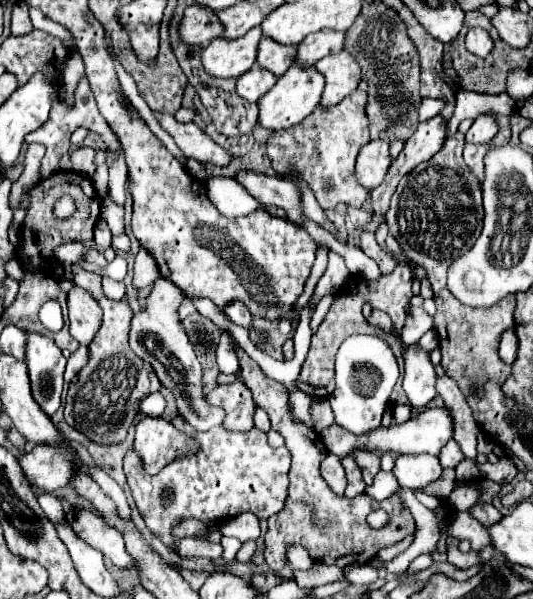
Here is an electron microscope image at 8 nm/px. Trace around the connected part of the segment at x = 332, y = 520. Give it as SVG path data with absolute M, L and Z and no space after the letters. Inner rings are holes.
M241 347L237 349L237 355L241 365L241 379L253 393L255 405L267 411L271 419L271 429L279 431L285 437L285 445L293 457L289 469L287 503L283 511L279 511L279 515L269 517L269 531L265 535L267 565L273 571L281 571L287 565L287 547L291 547L291 543L307 549L307 553L321 565L335 565L343 557L357 557L365 551L369 561L371 557L377 557L379 549L391 547L411 535L415 521L397 495L391 495L385 501L375 501L367 495L357 495L349 499L339 497L329 487L325 487L325 479L321 477L320 471L321 459L325 457L325 447L323 443L319 445L321 437L309 427L303 427L303 423L295 423L295 419L291 419L287 407L287 387L283 387L283 383L267 377ZM377 509L385 509L391 515L391 523L387 523L387 527L367 527L367 515Z

